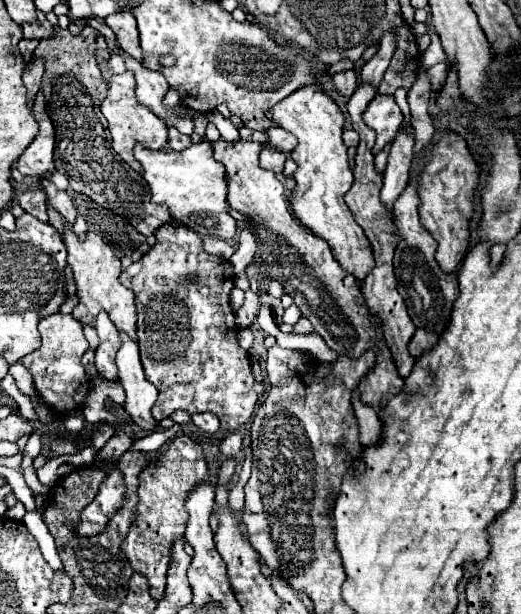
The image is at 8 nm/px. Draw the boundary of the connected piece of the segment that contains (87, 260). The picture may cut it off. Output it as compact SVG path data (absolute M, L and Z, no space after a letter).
M64 221L64 233L62 239L66 243L68 249L68 265L74 271L74 281L78 287L78 305L74 307L72 315L76 315L78 321L82 323L90 323L94 325L96 313L100 309L108 311L108 315L112 317L114 325L118 325L118 329L130 333L130 337L136 339L136 309L134 309L134 293L128 291L126 287L122 287L118 283L118 275L120 275L120 259L116 257L114 249L110 245L106 245L102 241L102 237L98 233L88 231L86 239L80 239L74 231L72 225L68 221Z

